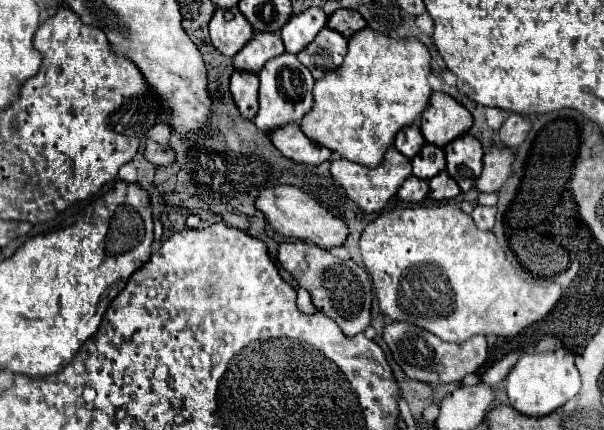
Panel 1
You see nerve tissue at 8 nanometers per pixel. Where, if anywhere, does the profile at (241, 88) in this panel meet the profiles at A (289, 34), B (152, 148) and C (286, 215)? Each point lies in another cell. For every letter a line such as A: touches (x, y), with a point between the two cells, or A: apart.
A: apart
B: apart
C: apart

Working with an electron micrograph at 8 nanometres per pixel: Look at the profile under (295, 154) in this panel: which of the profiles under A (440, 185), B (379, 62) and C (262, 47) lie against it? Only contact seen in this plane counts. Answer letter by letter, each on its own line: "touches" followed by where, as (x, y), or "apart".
A: apart
B: touches (312, 139)
C: apart

